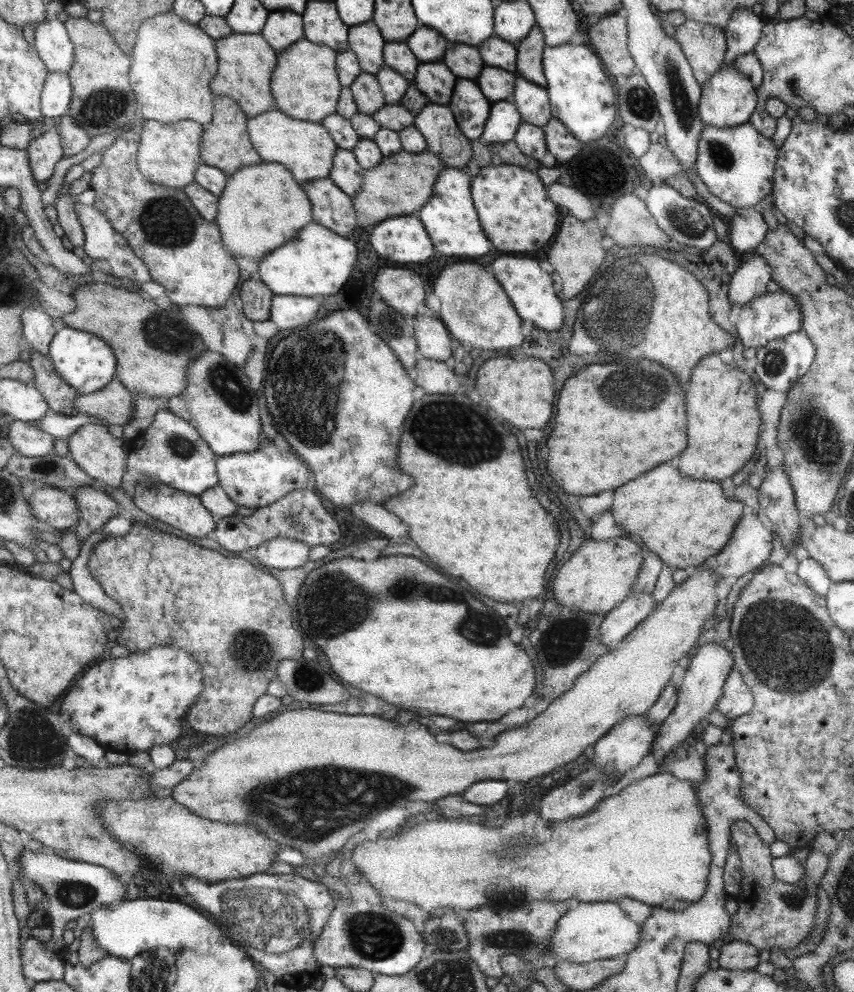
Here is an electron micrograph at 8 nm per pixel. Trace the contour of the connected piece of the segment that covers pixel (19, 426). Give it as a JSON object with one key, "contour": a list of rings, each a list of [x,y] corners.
{"contour":[[[13,421],[7,437],[14,450],[25,457],[41,458],[55,450],[56,438],[41,430],[35,422]]]}

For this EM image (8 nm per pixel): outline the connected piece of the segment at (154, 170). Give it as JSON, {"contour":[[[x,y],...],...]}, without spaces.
{"contour":[[[179,121],[175,123],[145,122],[143,130],[138,130],[140,142],[136,150],[136,167],[141,176],[153,184],[181,189],[195,181],[200,158],[200,138],[204,132],[200,123]]]}

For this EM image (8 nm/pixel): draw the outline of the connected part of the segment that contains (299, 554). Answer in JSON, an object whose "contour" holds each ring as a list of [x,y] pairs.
{"contour":[[[275,537],[252,550],[253,558],[267,570],[299,568],[307,564],[309,546],[298,540]]]}

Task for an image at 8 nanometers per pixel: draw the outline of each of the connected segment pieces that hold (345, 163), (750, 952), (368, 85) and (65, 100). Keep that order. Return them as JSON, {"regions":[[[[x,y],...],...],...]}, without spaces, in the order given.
{"regions":[[[[338,148],[328,177],[351,199],[360,192],[364,171],[352,151]]],[[[730,940],[727,944],[718,944],[718,949],[719,958],[716,962],[723,970],[747,972],[759,964],[759,952],[749,944]]],[[[360,73],[348,88],[356,103],[356,110],[365,115],[377,113],[386,103],[380,85],[373,74]]],[[[51,72],[41,97],[43,117],[60,120],[70,112],[74,88],[67,72]]]]}

